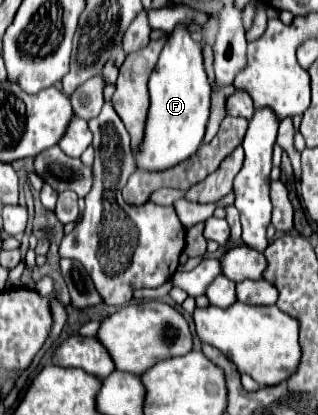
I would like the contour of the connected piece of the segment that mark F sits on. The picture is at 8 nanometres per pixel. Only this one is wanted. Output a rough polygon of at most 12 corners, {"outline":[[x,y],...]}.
{"outline":[[178,25],[148,81],[136,165],[198,151],[210,115],[202,47]]}

